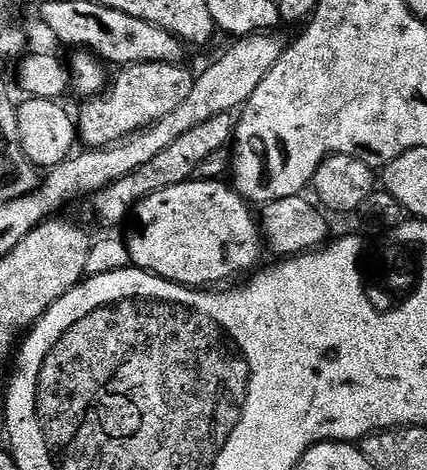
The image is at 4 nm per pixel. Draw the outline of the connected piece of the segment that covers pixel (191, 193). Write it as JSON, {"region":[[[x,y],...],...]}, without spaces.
{"region":[[[191,179],[164,187],[134,207],[130,234],[124,237],[131,266],[191,287],[218,287],[229,277],[249,274],[264,254],[260,221],[250,209],[251,202],[225,180]]]}

